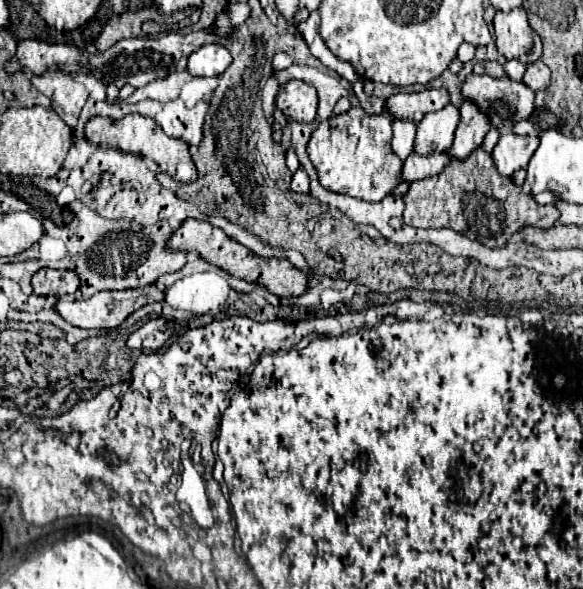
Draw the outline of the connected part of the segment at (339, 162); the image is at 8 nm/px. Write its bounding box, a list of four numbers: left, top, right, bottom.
[308,107,402,201]

